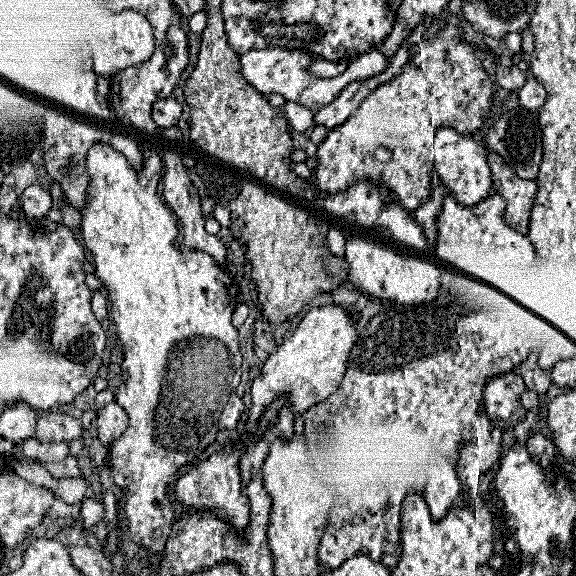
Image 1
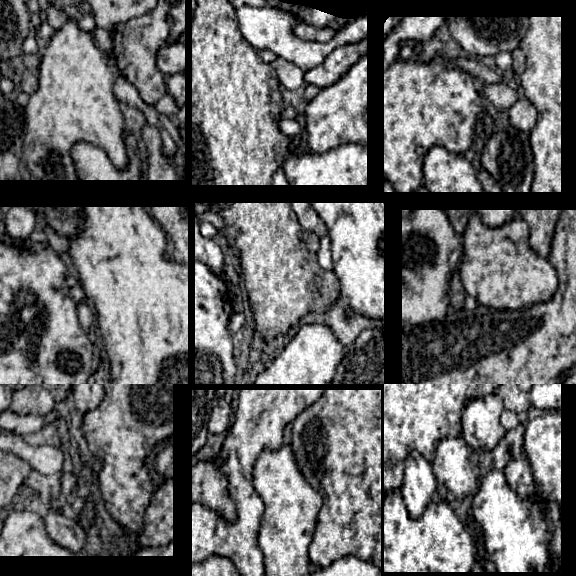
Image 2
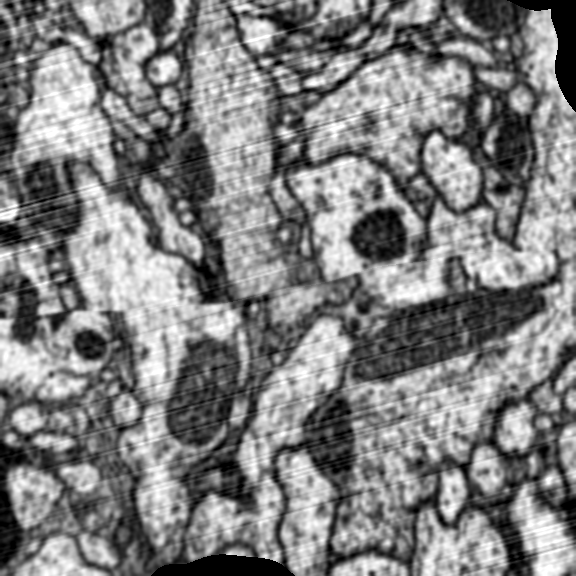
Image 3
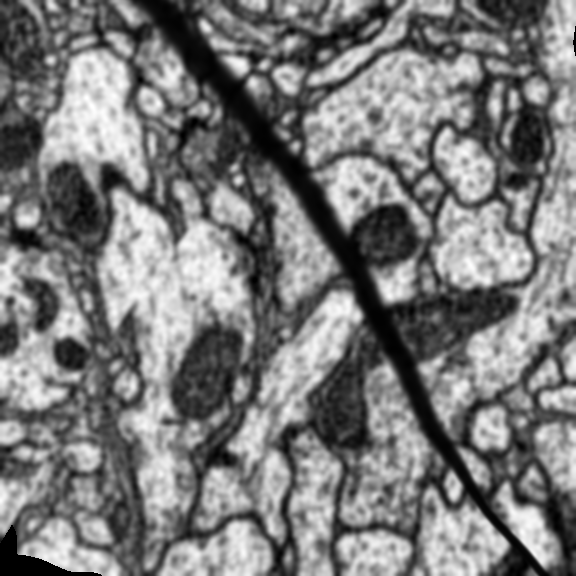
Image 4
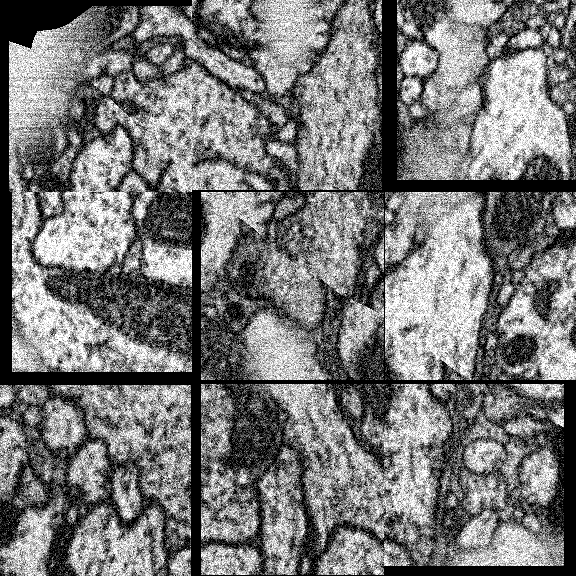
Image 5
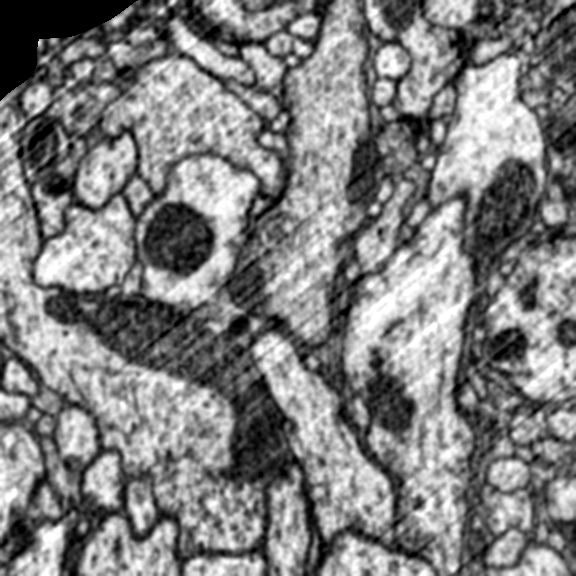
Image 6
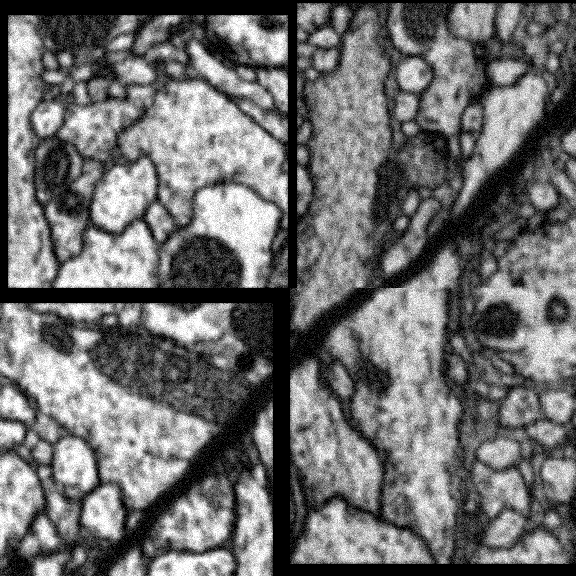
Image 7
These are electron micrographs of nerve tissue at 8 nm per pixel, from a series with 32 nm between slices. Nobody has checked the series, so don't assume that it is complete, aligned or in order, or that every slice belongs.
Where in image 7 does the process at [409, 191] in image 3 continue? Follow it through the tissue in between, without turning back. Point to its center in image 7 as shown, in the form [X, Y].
[157, 220]

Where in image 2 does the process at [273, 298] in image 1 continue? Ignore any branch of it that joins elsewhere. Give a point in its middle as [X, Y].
[236, 102]

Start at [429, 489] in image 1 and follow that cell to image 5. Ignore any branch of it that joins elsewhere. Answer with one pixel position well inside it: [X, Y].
[126, 495]

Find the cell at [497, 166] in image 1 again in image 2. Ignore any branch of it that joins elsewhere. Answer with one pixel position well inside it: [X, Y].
[542, 216]

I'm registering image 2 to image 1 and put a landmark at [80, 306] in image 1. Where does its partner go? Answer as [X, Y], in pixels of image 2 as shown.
[68, 321]

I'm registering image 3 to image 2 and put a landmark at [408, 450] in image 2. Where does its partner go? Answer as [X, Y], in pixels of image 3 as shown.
[442, 454]

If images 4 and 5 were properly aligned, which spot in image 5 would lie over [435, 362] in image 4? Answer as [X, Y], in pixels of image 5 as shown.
[123, 339]

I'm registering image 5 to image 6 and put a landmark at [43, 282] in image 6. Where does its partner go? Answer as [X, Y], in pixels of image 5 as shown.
[42, 261]

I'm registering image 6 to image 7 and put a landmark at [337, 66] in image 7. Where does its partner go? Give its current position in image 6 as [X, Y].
[316, 52]

